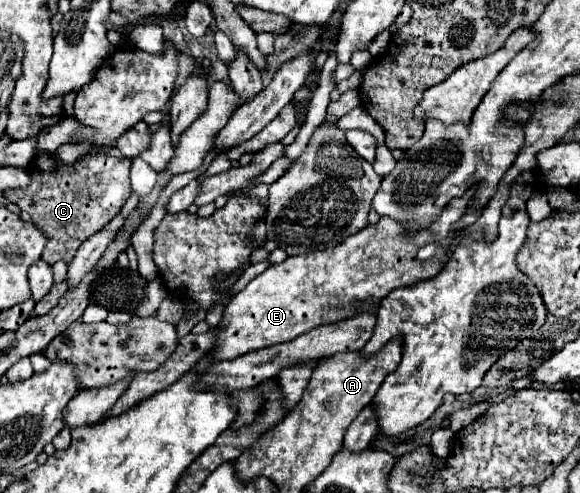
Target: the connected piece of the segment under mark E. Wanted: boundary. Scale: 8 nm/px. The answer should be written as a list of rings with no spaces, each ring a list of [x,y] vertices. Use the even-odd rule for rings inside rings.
[[[476,186],[460,198],[452,198],[434,222],[416,234],[410,230],[406,234],[406,228],[392,218],[380,218],[376,224],[348,236],[334,248],[292,256],[268,266],[228,302],[220,320],[228,330],[216,340],[216,360],[234,360],[246,352],[288,342],[320,324],[372,312],[394,288],[436,276],[442,268],[434,268],[434,258],[424,266],[416,252],[426,244],[446,240],[452,226],[468,214],[474,194]]]

